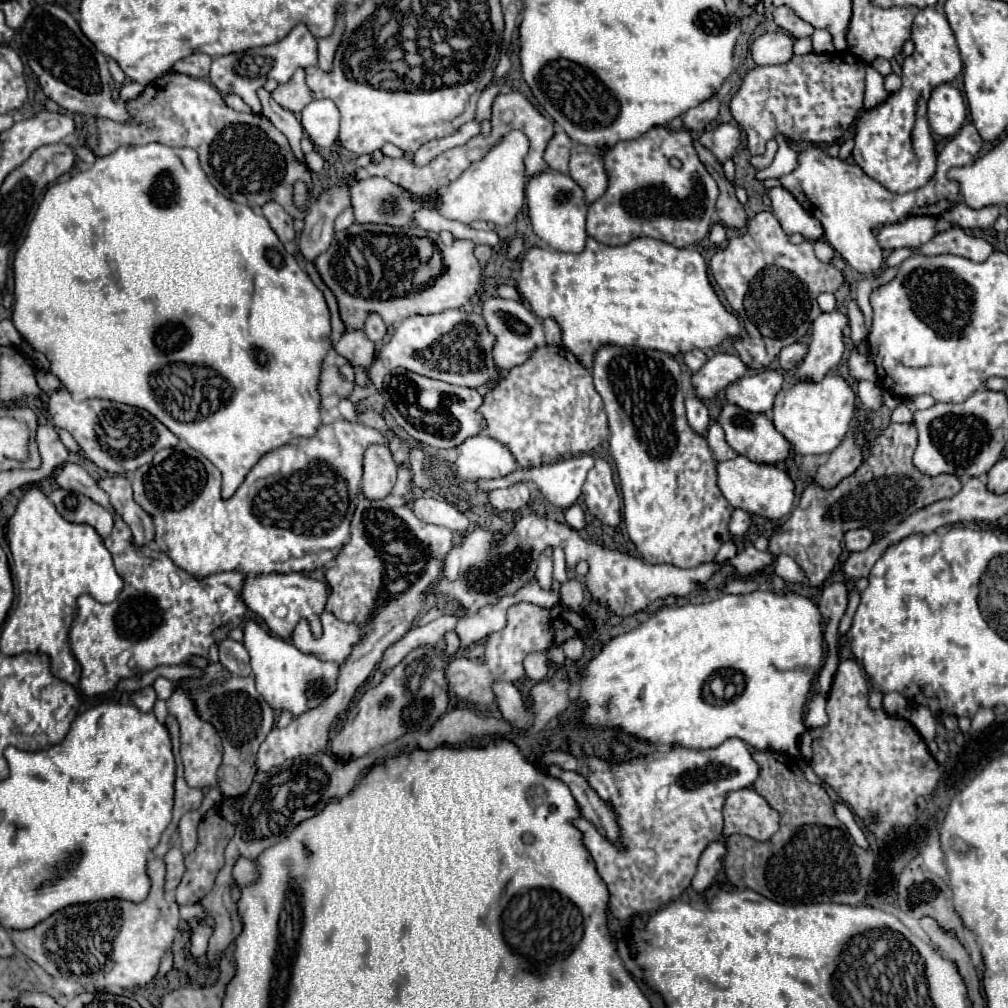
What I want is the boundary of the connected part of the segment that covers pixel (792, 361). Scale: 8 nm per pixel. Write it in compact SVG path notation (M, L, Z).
M795 342L791 346L785 346L779 354L779 362L781 362L781 368L783 370L791 370L795 368L803 358L805 358L805 350L807 350L807 344L803 342Z

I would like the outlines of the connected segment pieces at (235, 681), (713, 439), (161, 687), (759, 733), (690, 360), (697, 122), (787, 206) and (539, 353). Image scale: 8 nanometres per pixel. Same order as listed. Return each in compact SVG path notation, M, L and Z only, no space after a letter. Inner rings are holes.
M229 676L223 684L209 686L205 690L193 690L195 706L203 720L211 722L219 734L223 744L223 764L219 768L219 792L223 796L239 798L243 796L257 772L257 750L265 736L275 726L275 710L261 698L255 688L255 678L239 678Z
M711 424L709 432L707 432L707 440L709 440L709 448L715 454L717 460L729 460L735 458L737 452L725 442L725 432L721 430L721 424Z
M157 678L155 684L153 684L153 688L157 690L157 696L159 696L159 698L167 700L167 698L171 696L171 690L175 688L175 684L169 682L169 680L165 680L165 678Z
M755 590L749 594L723 594L721 598L705 602L705 604L665 606L639 628L627 634L621 634L617 638L611 638L603 646L603 650L591 662L585 664L585 674L581 678L581 694L579 694L579 698L587 706L585 722L591 726L621 726L625 732L641 740L649 740L655 744L679 744L685 748L715 748L723 744L725 740L737 736L757 750L775 750L775 752L783 752L787 756L797 758L799 756L799 736L805 732L803 708L807 702L807 694L811 692L813 678L819 674L819 668L823 666L823 632L825 632L825 622L823 622L819 608L809 598L795 594L795 592L775 594L773 590ZM723 668L741 670L745 676L745 690L741 696L729 700L727 704L709 704L701 698L701 686L705 686L705 678L709 678L713 670L723 670Z
M691 350L691 352L687 352L685 354L685 364L687 364L687 368L689 370L693 370L693 372L697 372L705 362L707 362L707 356L705 356L705 352L703 350Z
M713 94L713 98L707 98L699 106L695 106L683 114L683 126L693 132L703 130L711 120L715 120L717 112L719 112L719 96Z
M775 188L775 202L773 202L773 212L775 218L779 220L781 228L787 234L799 232L803 234L807 240L817 240L823 236L823 228L817 222L817 218L813 218L813 214L809 214L795 198L793 194L789 194L785 188Z
M559 346L537 348L529 356L529 362L511 368L507 376L499 378L499 382L493 388L489 388L489 392L483 396L481 416L487 422L487 434L505 444L521 468L535 468L565 456L591 452L609 436L603 400L593 386L591 372L585 366L581 366L573 354L569 362L565 350Z

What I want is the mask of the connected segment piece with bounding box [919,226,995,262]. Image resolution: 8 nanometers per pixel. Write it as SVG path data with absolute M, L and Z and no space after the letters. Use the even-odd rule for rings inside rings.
M951 226L949 230L939 232L933 240L929 240L919 250L925 256L957 254L957 256L969 258L973 262L985 262L985 258L989 258L989 254L993 254L995 246L989 244L985 238L977 238L977 236L967 234L961 226Z

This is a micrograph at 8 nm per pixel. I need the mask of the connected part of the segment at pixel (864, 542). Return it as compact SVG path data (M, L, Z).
M857 528L857 530L849 530L845 534L845 546L849 552L861 552L867 550L873 542L873 532L869 528Z

